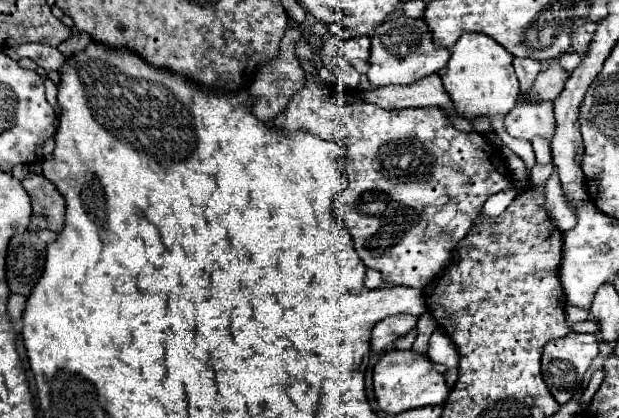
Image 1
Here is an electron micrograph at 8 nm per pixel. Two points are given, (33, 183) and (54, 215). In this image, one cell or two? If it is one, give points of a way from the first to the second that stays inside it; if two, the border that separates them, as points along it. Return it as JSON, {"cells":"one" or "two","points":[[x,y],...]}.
{"cells":"one","points":[[41,199]]}

